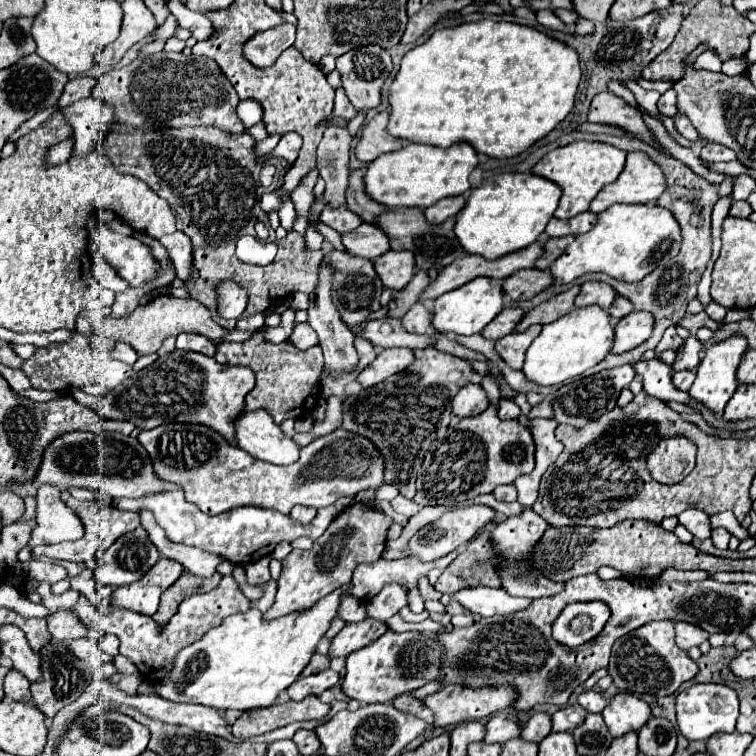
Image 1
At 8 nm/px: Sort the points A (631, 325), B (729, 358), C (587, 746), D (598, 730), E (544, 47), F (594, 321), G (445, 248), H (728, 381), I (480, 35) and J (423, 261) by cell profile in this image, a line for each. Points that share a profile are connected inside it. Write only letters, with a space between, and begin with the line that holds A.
A
B H
C D
E I
F
G J

